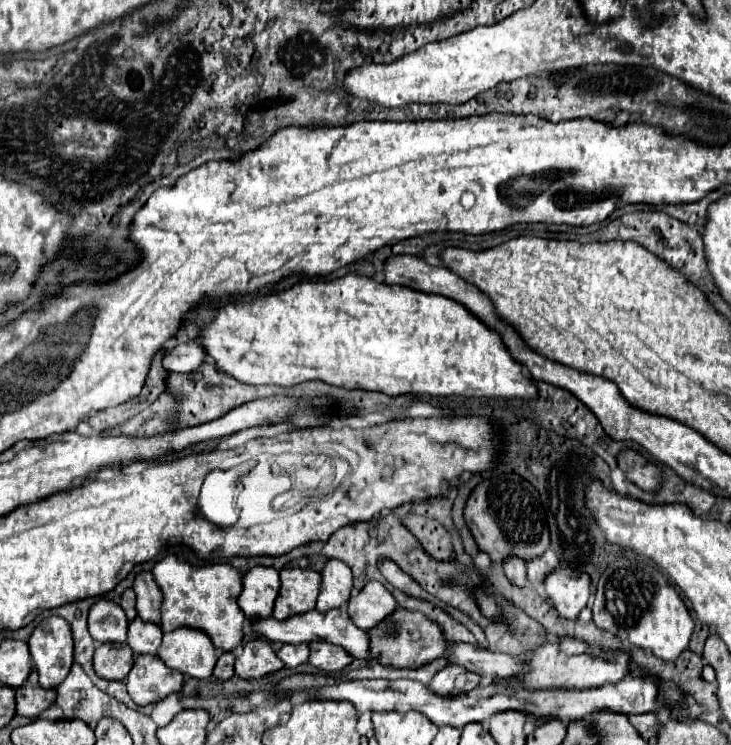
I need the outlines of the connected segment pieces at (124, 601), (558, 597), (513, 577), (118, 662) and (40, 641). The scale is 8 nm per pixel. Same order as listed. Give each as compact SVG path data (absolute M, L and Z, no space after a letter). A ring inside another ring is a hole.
M131 588L125 590L125 594L121 598L121 608L125 610L125 614L127 614L129 620L133 620L137 616L137 610L135 610L135 592Z
M561 566L553 570L543 584L559 616L567 620L577 620L579 612L587 606L591 594L589 574Z
M509 558L505 564L503 564L503 570L505 570L505 576L509 578L511 584L523 588L525 586L525 580L527 580L527 568L525 568L525 562L521 558Z
M101 644L95 650L95 672L105 680L123 680L133 666L133 652L127 644Z
M59 616L45 618L33 630L29 650L37 666L41 686L57 688L73 664L73 638L69 624Z

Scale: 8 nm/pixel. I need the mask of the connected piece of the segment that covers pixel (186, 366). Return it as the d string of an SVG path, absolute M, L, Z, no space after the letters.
M197 340L187 344L177 344L173 350L165 352L163 368L167 372L193 372L205 362L205 352Z

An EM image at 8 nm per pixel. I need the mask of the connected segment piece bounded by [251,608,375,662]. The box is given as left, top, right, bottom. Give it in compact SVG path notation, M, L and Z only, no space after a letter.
M311 610L307 614L299 614L295 618L289 618L285 622L279 622L275 618L265 618L265 620L259 620L259 622L253 622L251 624L251 630L265 636L269 642L281 642L281 644L301 644L301 642L319 642L319 640L325 640L325 642L331 642L331 644L337 644L341 648L345 648L353 658L357 660L365 660L365 662L371 662L375 656L371 654L371 648L369 648L369 636L365 630L357 628L347 610L329 610L325 614L317 612L317 610Z

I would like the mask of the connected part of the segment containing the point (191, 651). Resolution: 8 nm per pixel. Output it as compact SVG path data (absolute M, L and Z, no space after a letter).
M189 628L163 634L157 656L165 662L165 666L191 678L209 678L217 662L217 652L213 650L209 636Z

